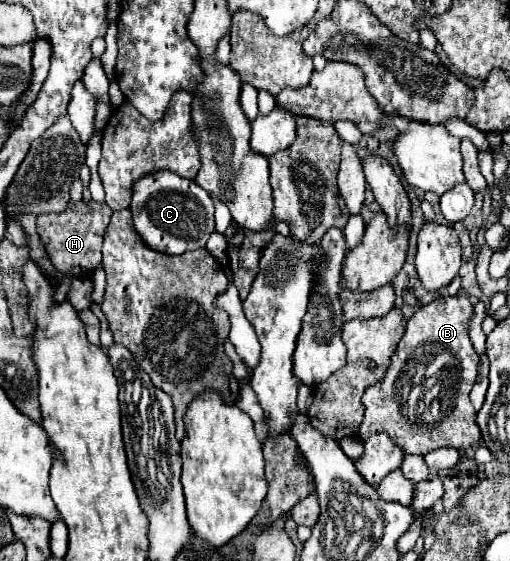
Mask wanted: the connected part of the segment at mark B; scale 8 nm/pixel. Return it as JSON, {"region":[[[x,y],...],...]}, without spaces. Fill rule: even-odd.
{"region":[[[447,295],[421,307],[407,321],[405,335],[391,357],[385,379],[363,393],[365,417],[359,427],[361,439],[385,431],[397,447],[413,455],[425,455],[441,447],[467,449],[481,443],[481,429],[469,401],[479,367],[479,355],[469,339],[471,319],[471,301],[465,295]],[[397,383],[401,383],[401,393]]]}

